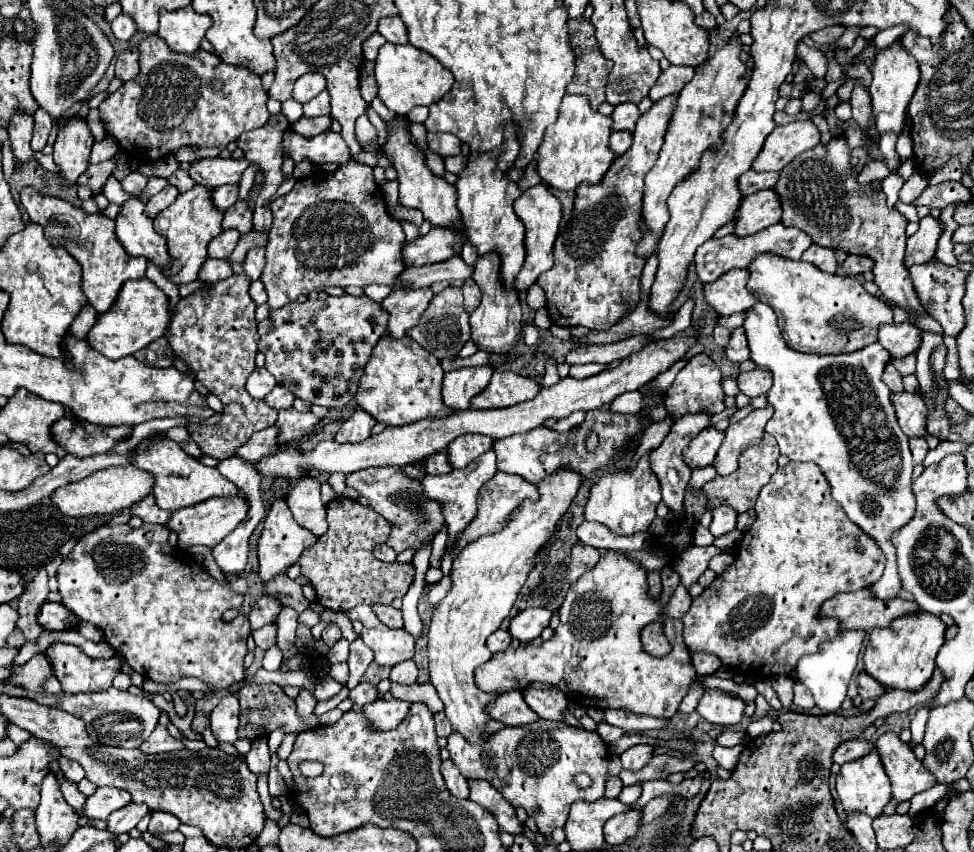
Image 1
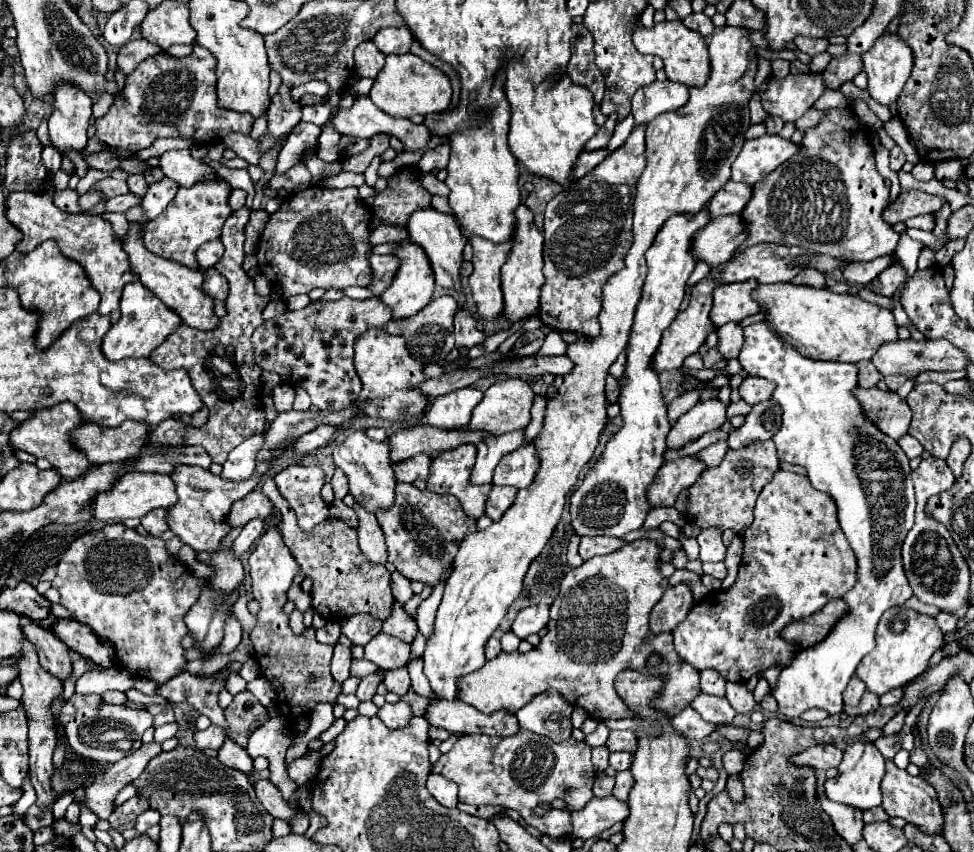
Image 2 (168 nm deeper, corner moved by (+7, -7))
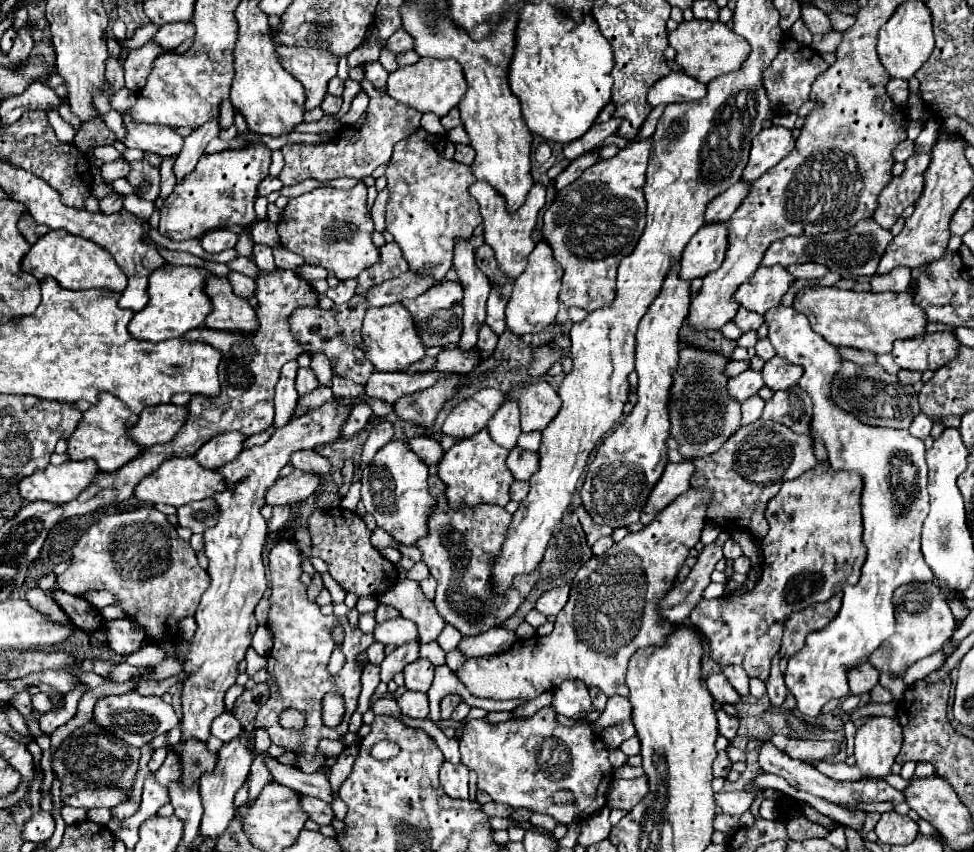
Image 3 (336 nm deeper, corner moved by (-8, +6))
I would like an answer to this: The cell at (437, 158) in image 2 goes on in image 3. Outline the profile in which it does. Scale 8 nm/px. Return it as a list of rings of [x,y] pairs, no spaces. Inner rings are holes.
[[[457,145],[453,159],[463,165],[471,165],[471,161],[475,159],[475,149],[471,149],[471,145]]]

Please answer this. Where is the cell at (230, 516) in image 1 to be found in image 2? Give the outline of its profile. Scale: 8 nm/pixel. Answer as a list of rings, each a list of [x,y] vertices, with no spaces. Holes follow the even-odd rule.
[[[252,490],[248,496],[232,504],[232,510],[228,512],[226,522],[230,528],[240,528],[254,518],[264,520],[270,512],[272,512],[272,502],[262,492]]]

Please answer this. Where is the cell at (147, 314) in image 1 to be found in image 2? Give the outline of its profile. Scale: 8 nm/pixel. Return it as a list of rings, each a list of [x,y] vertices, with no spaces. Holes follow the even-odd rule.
[[[138,280],[124,286],[122,298],[120,298],[120,312],[122,312],[120,320],[112,324],[112,328],[106,332],[102,342],[102,354],[110,362],[116,362],[122,358],[150,356],[150,352],[158,348],[166,340],[166,336],[172,334],[180,324],[180,316],[172,308],[164,306],[164,302],[160,302],[160,298],[148,292],[148,288],[144,288],[142,282]]]

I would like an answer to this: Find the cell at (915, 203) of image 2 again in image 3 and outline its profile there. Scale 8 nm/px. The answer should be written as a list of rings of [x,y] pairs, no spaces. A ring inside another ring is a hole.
[[[915,153],[915,155],[911,155],[905,161],[905,171],[901,175],[893,177],[893,181],[887,183],[887,189],[883,189],[883,193],[879,193],[879,205],[877,205],[875,213],[871,215],[871,219],[875,219],[883,229],[891,229],[895,225],[895,221],[901,217],[903,209],[913,205],[915,199],[919,197],[919,193],[923,191],[923,183],[925,183],[923,171],[929,167],[929,163],[931,163],[929,153]]]

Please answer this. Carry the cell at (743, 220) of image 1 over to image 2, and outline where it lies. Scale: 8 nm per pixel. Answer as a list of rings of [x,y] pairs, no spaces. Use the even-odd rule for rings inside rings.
[[[740,214],[714,218],[694,236],[692,252],[696,260],[704,260],[710,266],[718,266],[742,246],[746,236],[748,230],[744,230],[744,218],[740,218]]]

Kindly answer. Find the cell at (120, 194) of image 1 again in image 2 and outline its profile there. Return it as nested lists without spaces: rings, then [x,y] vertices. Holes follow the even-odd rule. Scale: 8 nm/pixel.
[[[128,192],[128,194],[124,194],[124,196],[110,198],[110,200],[106,202],[106,210],[108,210],[108,212],[126,212],[128,208],[138,206],[140,202],[142,202],[142,198],[140,198],[140,196],[136,196],[136,194],[132,194],[132,192]]]

